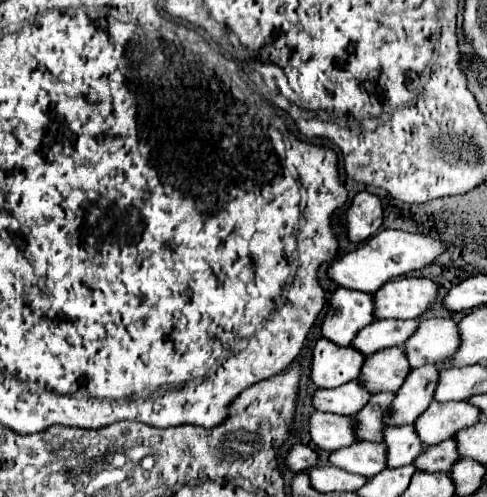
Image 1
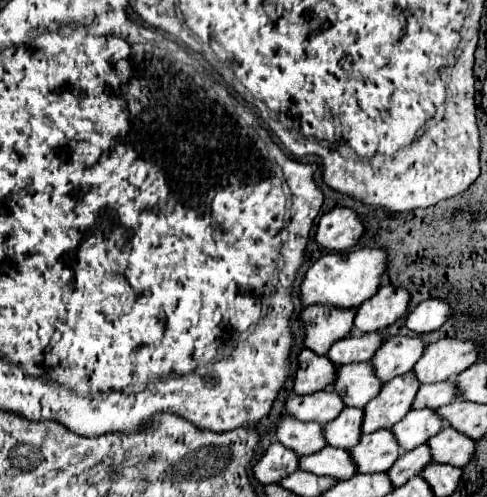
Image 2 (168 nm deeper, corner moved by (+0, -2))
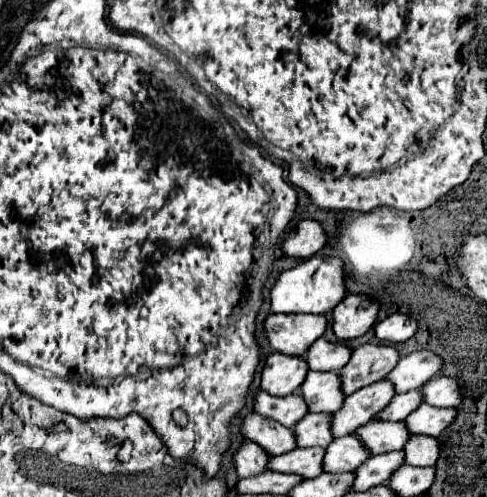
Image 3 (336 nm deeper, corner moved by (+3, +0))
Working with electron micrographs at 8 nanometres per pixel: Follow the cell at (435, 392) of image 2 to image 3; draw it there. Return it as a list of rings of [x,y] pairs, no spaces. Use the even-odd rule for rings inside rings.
[[[409,390],[405,394],[397,394],[391,404],[377,416],[379,420],[405,420],[415,408],[423,404],[419,390]]]

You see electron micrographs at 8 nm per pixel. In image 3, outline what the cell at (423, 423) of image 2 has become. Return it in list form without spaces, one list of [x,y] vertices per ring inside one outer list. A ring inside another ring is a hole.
[[[373,420],[371,424],[365,424],[355,432],[363,444],[373,454],[403,450],[405,440],[409,440],[409,430],[405,428],[405,420],[401,422],[389,422],[389,420]]]

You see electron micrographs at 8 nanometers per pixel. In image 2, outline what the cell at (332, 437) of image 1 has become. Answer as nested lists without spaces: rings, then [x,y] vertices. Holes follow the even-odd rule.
[[[282,418],[274,430],[276,440],[294,450],[296,454],[314,454],[326,446],[320,424],[314,422],[296,422],[294,418]]]

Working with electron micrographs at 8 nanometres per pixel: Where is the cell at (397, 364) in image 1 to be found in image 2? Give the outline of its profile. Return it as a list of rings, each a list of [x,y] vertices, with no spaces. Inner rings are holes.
[[[370,362],[364,364],[348,364],[336,368],[336,378],[332,380],[332,390],[340,394],[344,406],[364,408],[370,398],[380,392],[380,382],[376,382],[376,374],[372,376]]]

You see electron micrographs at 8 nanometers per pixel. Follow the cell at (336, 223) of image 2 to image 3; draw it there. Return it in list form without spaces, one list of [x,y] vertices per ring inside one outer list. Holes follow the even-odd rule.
[[[301,220],[285,238],[283,254],[291,258],[311,258],[327,244],[327,240],[329,236],[317,220]]]

